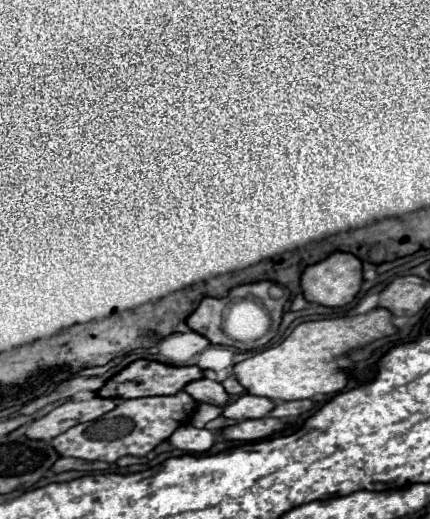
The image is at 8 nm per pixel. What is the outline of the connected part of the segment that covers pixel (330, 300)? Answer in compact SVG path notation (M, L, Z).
M334 252L302 274L304 298L322 306L346 306L362 286L362 262L348 252Z

